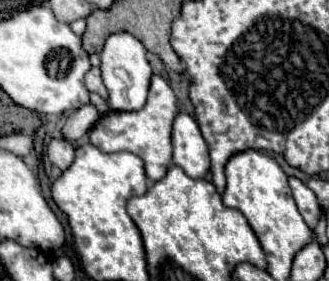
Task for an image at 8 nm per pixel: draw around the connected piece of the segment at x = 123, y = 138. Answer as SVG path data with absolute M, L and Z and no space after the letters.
M153 75L151 79L151 89L149 89L149 99L147 105L139 111L113 111L109 115L103 115L91 129L89 137L95 147L99 147L103 153L115 153L115 151L131 151L139 155L145 161L147 167L147 177L151 181L159 181L165 177L169 167L173 165L173 145L171 145L171 129L175 117L183 111L179 99L175 97L173 89L169 83Z

